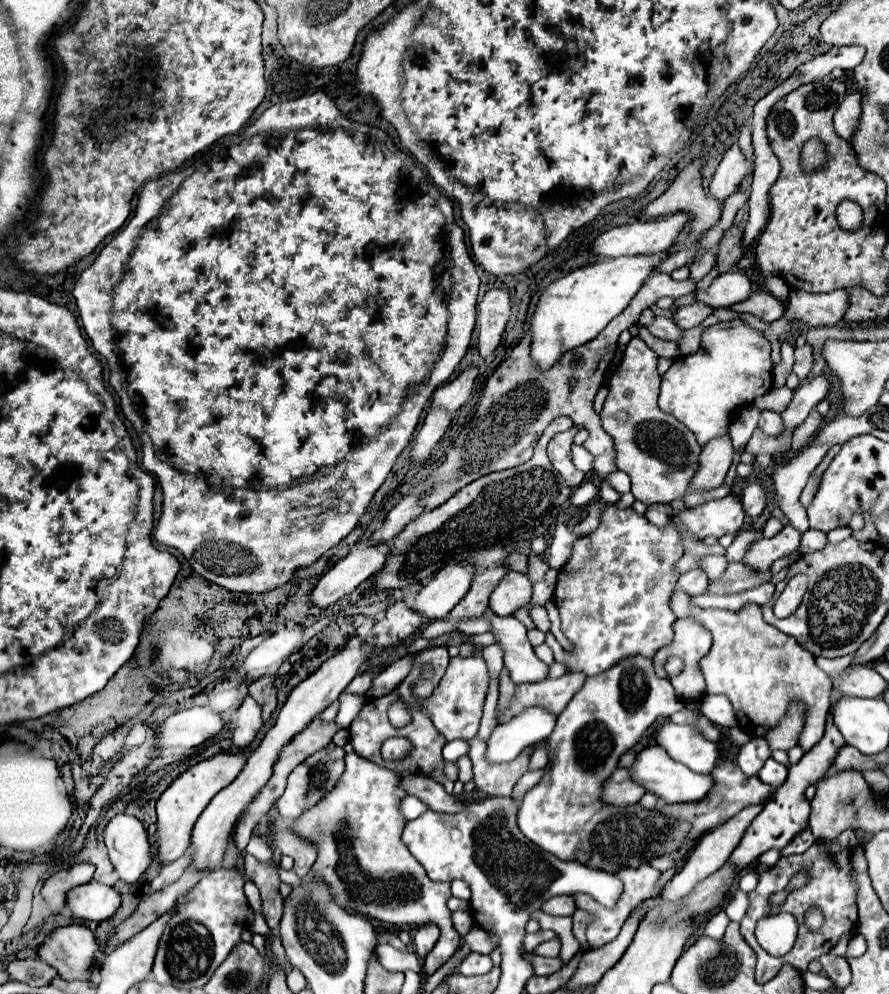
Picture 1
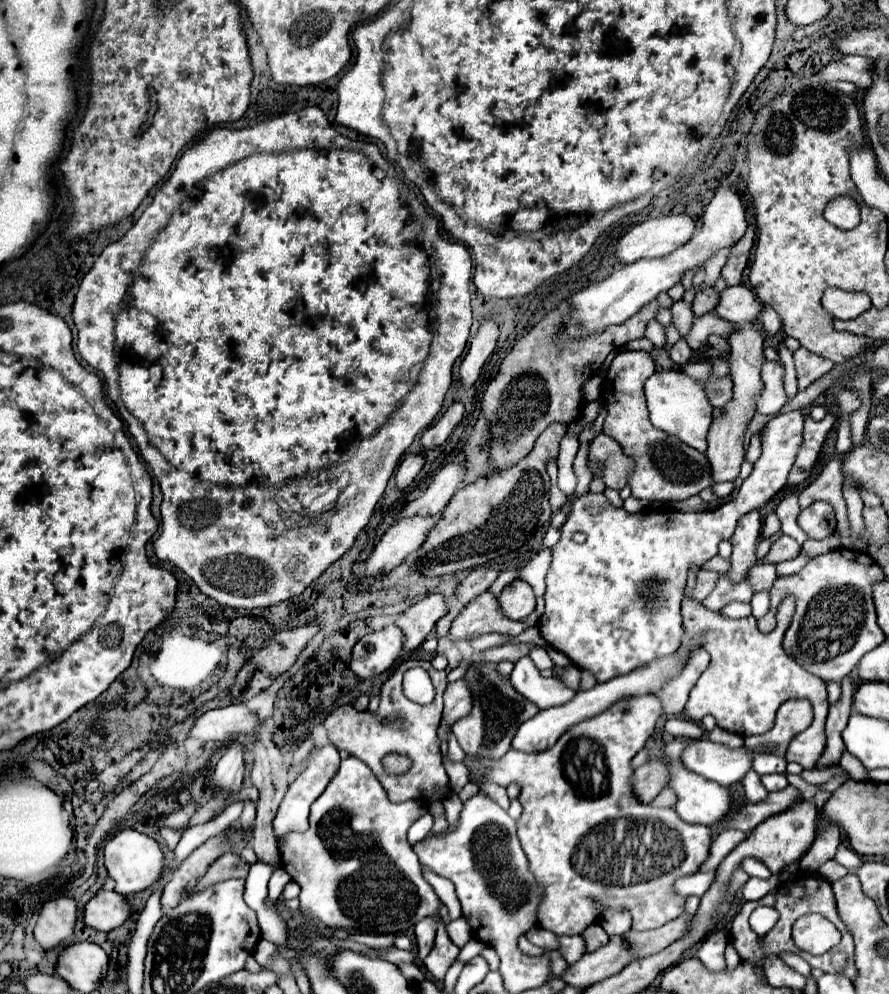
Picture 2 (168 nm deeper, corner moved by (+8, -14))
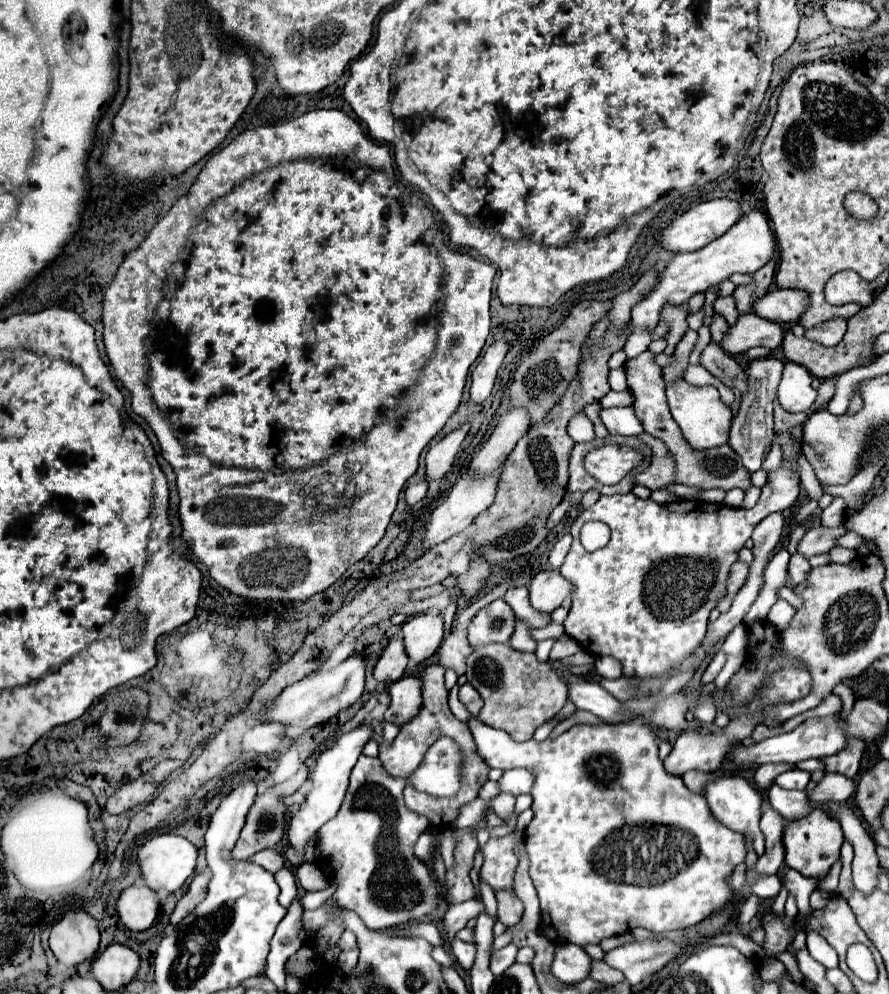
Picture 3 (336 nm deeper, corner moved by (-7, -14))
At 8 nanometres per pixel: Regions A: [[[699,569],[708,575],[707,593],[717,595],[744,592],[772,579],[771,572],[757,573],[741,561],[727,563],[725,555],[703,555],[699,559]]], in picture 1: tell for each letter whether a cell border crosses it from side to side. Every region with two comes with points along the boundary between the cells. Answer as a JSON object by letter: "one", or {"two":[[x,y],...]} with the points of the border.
{"A":{"two":[[727,563],[722,575],[717,579],[709,581]]}}

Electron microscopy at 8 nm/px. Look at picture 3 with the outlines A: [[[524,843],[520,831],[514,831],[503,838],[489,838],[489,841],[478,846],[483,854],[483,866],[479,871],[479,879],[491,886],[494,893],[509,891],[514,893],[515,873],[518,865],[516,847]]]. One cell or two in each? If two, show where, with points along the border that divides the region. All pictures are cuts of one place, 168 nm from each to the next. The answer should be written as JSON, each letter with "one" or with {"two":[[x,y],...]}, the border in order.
{"A":"one"}

